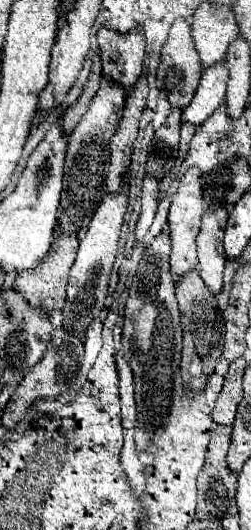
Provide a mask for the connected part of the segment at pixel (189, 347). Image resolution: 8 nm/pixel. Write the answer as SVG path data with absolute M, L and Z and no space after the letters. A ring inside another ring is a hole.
M187 273L187 277L181 277L175 283L175 295L181 311L181 329L183 329L183 351L181 351L181 375L183 383L191 385L191 389L199 391L205 387L207 377L215 369L215 361L223 351L223 335L225 335L225 323L219 313L217 297L211 295L205 281L199 277L199 273Z

